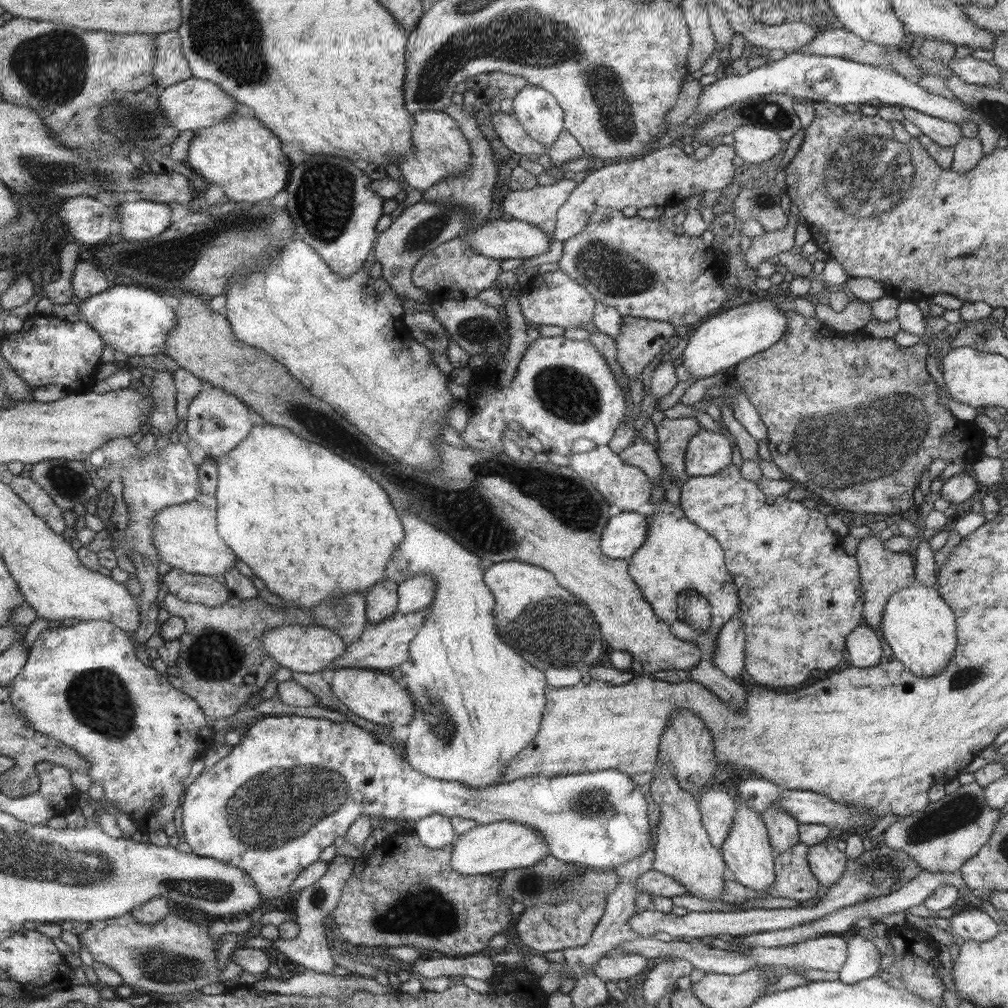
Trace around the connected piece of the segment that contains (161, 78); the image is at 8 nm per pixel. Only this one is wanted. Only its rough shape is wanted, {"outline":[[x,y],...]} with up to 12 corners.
{"outline":[[176,30],[156,35],[153,84],[192,77]]}

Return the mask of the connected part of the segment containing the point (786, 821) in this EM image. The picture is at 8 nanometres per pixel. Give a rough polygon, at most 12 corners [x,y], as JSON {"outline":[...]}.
{"outline":[[770,806],[760,815],[774,854],[799,845],[798,822]]}

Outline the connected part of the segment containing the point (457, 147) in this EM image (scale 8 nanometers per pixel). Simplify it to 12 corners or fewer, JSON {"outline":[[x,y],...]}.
{"outline":[[445,111],[413,113],[401,178],[424,190],[463,175],[470,146]]}

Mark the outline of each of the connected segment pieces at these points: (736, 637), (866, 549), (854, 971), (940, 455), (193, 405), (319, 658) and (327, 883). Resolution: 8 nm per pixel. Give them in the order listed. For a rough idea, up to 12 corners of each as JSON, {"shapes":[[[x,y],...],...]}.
{"shapes":[[[741,620],[719,630],[711,662],[738,680],[745,666]],[[877,534],[856,547],[865,626],[877,629],[892,594],[914,582],[904,552]],[[857,934],[847,941],[842,983],[877,972],[882,957],[873,941]],[[783,311],[700,401],[743,391],[772,462],[899,517],[981,432],[902,347]],[[206,385],[190,402],[185,432],[215,460],[253,426],[246,405]],[[317,625],[279,626],[261,646],[281,667],[323,673],[345,653]],[[334,857],[295,900],[297,936],[272,948],[305,969],[335,964],[323,923],[352,875],[354,858]]]}

